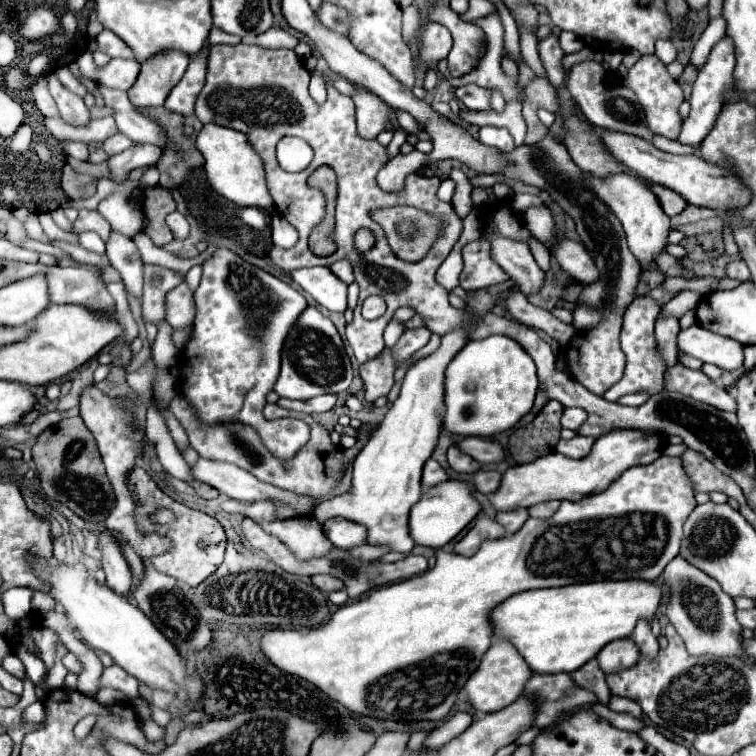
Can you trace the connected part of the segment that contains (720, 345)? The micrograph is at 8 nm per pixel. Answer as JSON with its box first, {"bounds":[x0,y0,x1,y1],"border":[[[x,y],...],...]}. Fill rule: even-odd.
{"bounds":[677,324,743,370],"border":[[[693,324],[687,330],[681,330],[677,336],[679,350],[689,356],[699,358],[701,362],[711,362],[721,370],[737,370],[743,364],[743,344],[711,330]]]}

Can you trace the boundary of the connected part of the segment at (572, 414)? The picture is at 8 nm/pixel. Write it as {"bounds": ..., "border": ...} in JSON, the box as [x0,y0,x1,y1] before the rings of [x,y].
{"bounds":[561,408,587,432],"border":[[[565,408],[563,418],[561,418],[561,426],[577,432],[585,420],[587,420],[587,412],[583,408]]]}

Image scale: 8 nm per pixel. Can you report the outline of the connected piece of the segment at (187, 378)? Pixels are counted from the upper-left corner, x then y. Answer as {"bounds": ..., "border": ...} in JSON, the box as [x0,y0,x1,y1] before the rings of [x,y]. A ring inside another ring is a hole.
{"bounds":[181,248,309,460],"border":[[[219,248],[213,252],[211,258],[203,262],[203,276],[201,284],[195,290],[195,304],[197,314],[193,322],[193,336],[187,346],[181,350],[183,358],[183,380],[181,392],[187,398],[189,406],[195,410],[195,416],[201,424],[225,424],[225,422],[241,422],[251,426],[263,446],[277,458],[277,460],[291,460],[307,442],[309,442],[309,426],[300,419],[290,417],[273,421],[263,418],[263,408],[267,404],[265,396],[275,388],[279,370],[281,370],[281,350],[289,330],[297,324],[299,316],[303,314],[307,300],[301,292],[291,288],[287,282],[271,276],[269,272],[245,262],[237,254],[227,248]]]}

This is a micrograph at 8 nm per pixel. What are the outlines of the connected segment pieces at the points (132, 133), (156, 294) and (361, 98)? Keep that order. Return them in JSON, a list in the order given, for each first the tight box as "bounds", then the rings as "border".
[{"bounds":[99,86,167,146],"border":[[[99,86],[99,92],[103,94],[105,104],[115,110],[115,122],[123,136],[127,136],[133,142],[151,142],[157,146],[167,144],[167,140],[161,138],[159,124],[135,112],[133,104],[127,98],[127,92],[111,90],[107,86]]]},{"bounds":[143,264,183,324],"border":[[[145,264],[143,280],[143,316],[155,324],[165,318],[165,292],[181,284],[183,276],[181,272],[165,266]]]},{"bounds":[351,86,397,140],"border":[[[355,86],[355,92],[351,98],[353,98],[355,108],[357,108],[357,132],[359,132],[359,136],[373,140],[383,130],[387,130],[387,124],[391,122],[393,114],[397,112],[395,108],[391,108],[377,94],[373,94],[361,86]]]}]

